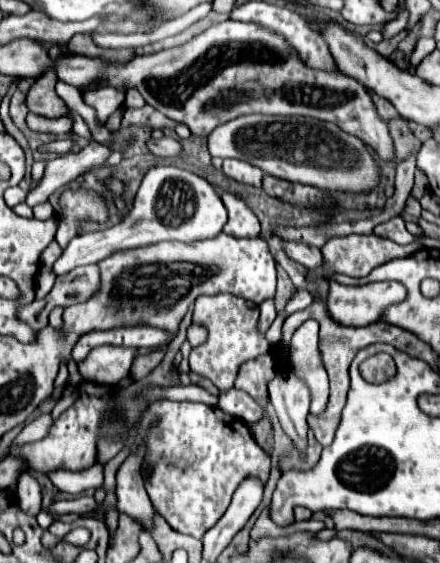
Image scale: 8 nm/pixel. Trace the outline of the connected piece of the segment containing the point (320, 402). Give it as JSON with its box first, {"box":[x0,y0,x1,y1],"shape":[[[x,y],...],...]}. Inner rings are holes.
{"box":[291,319,329,415],"shape":[[[307,319],[291,337],[291,369],[299,373],[311,389],[313,415],[321,415],[329,401],[329,379],[319,355],[319,323]]]}

